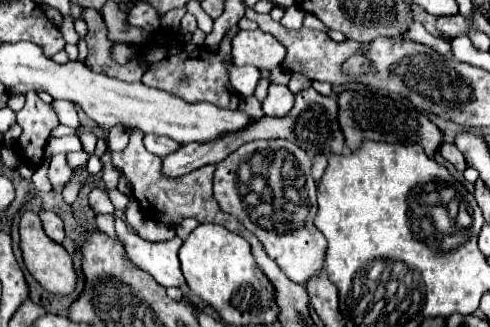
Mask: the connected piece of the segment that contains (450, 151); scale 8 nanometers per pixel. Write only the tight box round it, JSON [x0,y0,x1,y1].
[440,143,468,171]

